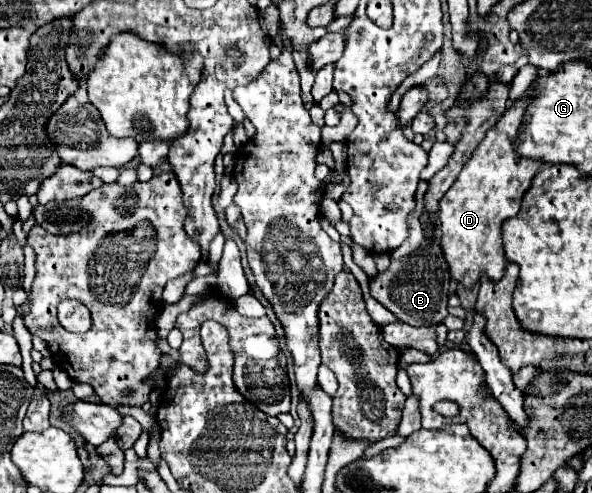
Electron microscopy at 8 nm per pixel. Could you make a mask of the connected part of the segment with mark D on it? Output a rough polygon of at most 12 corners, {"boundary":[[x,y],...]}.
{"boundary":[[525,97],[439,201],[451,277],[503,277],[501,223],[541,161],[513,151]]}

